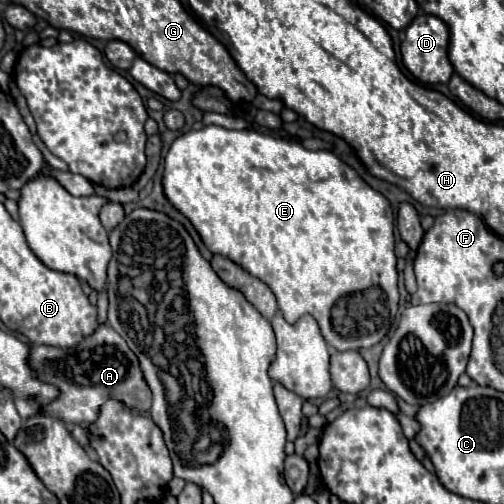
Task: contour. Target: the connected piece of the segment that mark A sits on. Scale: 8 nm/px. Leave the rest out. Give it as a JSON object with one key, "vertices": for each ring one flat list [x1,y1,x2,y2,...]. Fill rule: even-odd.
{"vertices":[[108,324,98,326,94,334,86,336,72,348,56,348,36,344,30,346,28,366,32,374,60,390,60,396,42,406,42,412,60,418,64,424,90,424,96,420,100,406,108,398,116,398,138,412,148,412,152,406,152,392,140,374,140,366,122,336,110,330]]}

